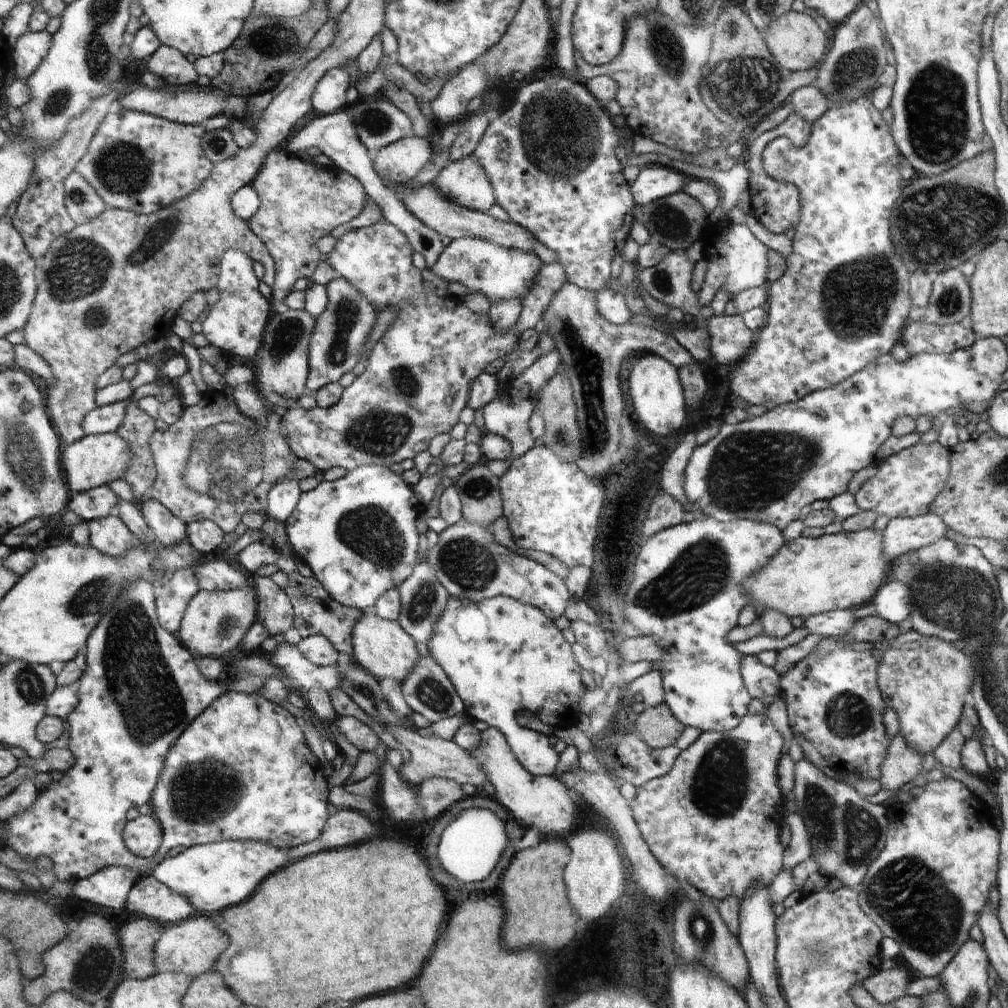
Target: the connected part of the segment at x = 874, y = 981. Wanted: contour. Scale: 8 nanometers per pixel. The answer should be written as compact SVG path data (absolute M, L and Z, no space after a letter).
M902 966L892 970L880 970L877 974L864 978L862 986L874 1000L889 1007L896 1003L896 1000L908 995L906 988L911 980L908 970Z

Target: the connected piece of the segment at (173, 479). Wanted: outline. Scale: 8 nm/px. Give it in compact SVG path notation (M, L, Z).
M211 392L204 394L202 402L185 408L184 415L165 433L157 431L150 447L158 468L158 478L149 497L166 504L186 523L216 522L226 533L235 532L242 525L244 512L263 513L269 499L269 491L282 478L290 478L297 457L290 450L280 432L264 428L242 414L233 394Z

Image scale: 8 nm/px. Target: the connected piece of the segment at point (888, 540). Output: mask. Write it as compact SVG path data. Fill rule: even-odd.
M933 512L923 516L892 518L882 532L882 552L890 558L902 556L945 538L947 530L944 520Z

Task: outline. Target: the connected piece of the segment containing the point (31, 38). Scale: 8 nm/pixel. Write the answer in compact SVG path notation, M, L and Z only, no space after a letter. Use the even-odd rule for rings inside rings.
M31 30L18 40L14 47L14 67L19 80L34 78L34 74L37 74L49 57L54 40L54 35L50 32L38 33Z

